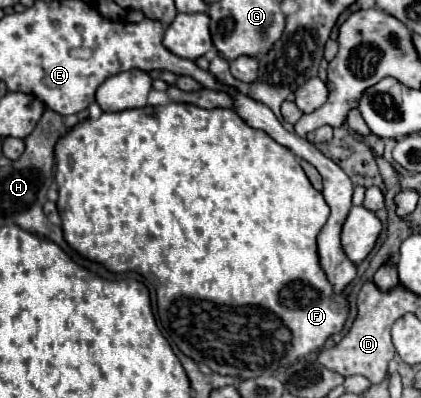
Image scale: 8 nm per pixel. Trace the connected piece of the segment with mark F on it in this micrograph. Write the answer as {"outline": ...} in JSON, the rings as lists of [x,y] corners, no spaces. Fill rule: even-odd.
{"outline":[[[168,103],[158,107],[140,107],[118,113],[102,113],[98,119],[84,119],[68,129],[54,147],[56,171],[54,179],[58,185],[58,213],[62,219],[66,243],[84,259],[96,261],[112,273],[138,273],[148,279],[156,289],[158,317],[162,327],[168,331],[172,341],[184,355],[194,361],[204,361],[214,373],[232,377],[260,377],[266,371],[276,371],[282,365],[290,365],[298,357],[304,357],[324,345],[324,341],[338,333],[348,317],[348,303],[342,295],[336,295],[320,269],[316,253],[316,235],[330,217],[330,207],[322,193],[316,191],[304,175],[296,155],[278,145],[264,131],[248,127],[234,109],[202,109],[192,103]],[[242,307],[266,309],[246,311]]]}

